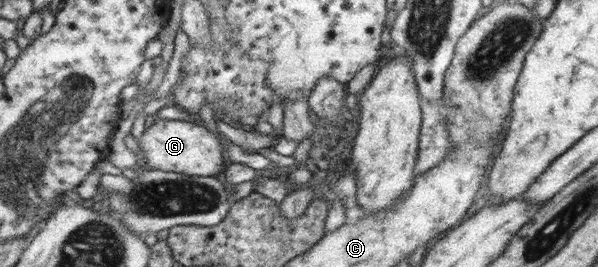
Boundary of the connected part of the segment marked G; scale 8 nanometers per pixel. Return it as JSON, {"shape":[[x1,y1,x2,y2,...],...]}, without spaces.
{"shape":[[155,120,143,130,138,143,141,164,149,169,176,172,187,176,214,176,223,168,223,154,219,140,205,128,192,121]]}

